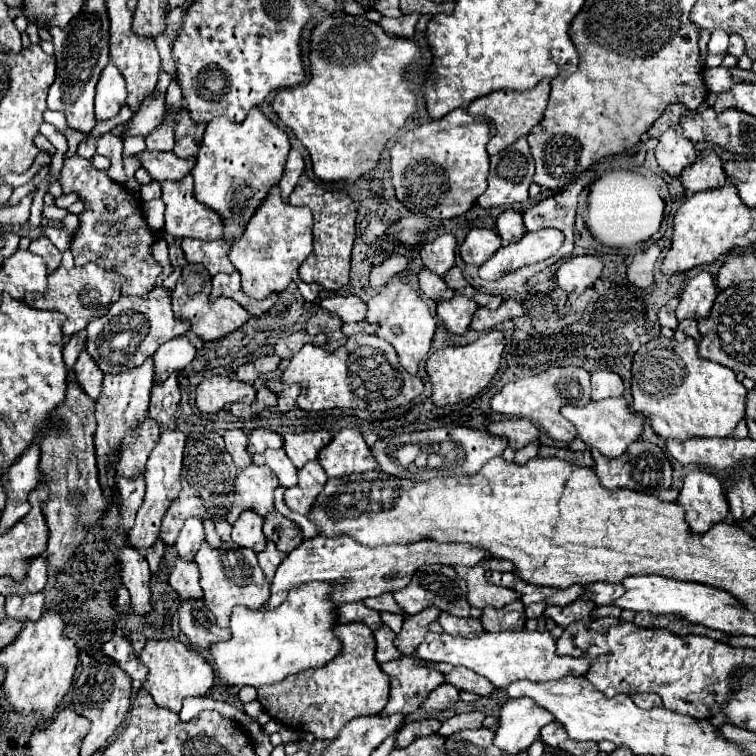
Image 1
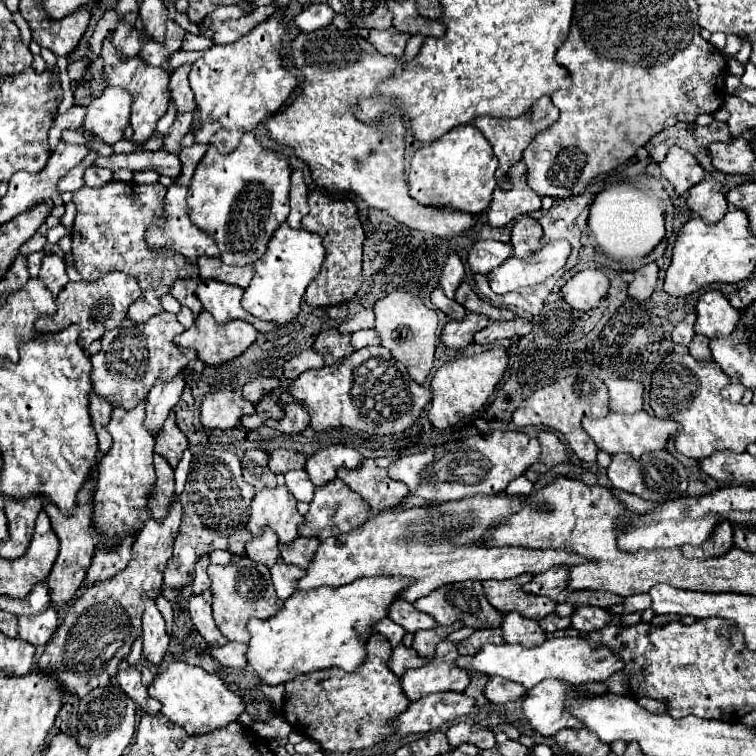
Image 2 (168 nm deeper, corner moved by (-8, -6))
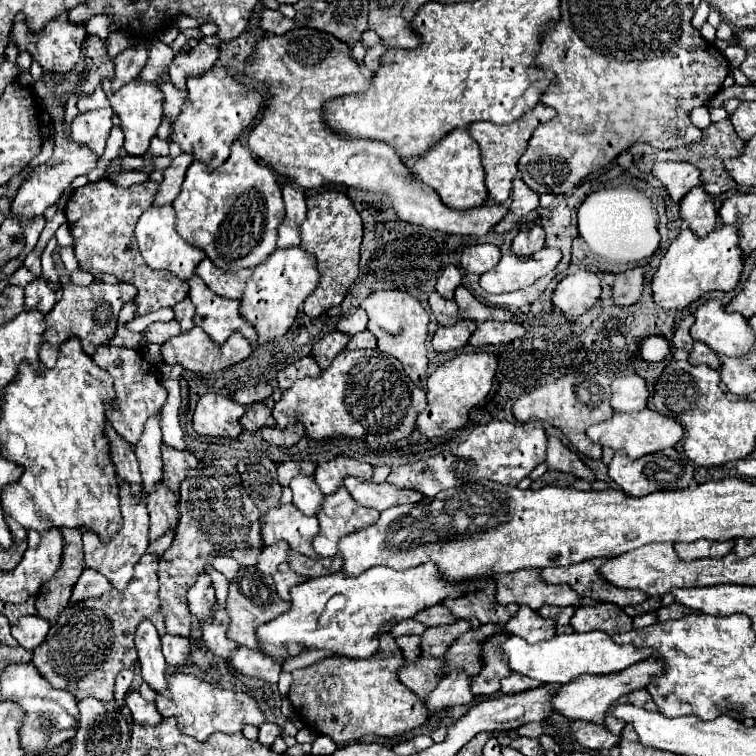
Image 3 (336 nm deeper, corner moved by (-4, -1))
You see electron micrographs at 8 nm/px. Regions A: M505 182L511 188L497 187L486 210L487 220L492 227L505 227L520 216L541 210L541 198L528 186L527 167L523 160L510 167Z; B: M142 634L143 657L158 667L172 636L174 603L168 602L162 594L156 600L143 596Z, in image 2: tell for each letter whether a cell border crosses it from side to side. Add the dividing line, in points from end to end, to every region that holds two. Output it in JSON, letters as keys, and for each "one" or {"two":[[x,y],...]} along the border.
{"A":"one","B":{"two":[[155,600],[155,606],[163,618],[165,630],[170,636]]}}

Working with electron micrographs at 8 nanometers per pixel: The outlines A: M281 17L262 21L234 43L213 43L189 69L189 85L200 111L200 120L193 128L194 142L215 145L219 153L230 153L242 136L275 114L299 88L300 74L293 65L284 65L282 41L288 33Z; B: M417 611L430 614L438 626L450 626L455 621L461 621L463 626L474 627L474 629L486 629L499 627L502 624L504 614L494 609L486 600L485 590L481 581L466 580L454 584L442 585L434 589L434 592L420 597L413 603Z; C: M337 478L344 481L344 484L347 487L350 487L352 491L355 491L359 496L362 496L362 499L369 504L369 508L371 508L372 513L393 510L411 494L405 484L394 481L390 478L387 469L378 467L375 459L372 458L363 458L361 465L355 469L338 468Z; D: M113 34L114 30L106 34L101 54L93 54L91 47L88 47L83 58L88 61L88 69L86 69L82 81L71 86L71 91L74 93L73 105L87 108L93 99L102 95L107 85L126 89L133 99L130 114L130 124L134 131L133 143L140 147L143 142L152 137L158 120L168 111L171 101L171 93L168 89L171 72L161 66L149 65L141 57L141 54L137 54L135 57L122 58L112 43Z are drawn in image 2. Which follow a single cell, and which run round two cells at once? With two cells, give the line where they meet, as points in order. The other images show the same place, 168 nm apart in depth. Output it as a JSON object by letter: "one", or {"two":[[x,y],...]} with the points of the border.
{"A":"one","B":"one","C":"one","D":{"two":[[101,54],[103,74],[108,84]]}}

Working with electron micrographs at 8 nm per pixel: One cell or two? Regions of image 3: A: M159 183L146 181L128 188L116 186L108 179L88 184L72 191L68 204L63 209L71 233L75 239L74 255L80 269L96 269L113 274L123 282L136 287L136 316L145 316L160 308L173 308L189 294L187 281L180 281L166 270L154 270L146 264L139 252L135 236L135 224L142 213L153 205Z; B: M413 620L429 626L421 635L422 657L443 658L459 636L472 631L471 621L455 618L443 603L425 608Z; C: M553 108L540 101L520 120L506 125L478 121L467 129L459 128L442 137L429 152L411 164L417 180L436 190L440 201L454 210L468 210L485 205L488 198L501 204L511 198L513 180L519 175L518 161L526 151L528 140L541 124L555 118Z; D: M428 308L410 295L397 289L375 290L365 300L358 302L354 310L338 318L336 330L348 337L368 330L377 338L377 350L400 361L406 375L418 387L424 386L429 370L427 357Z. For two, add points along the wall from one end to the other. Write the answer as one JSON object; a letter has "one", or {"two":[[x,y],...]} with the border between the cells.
{"A":"one","B":{"two":[[457,620],[449,624],[429,627]]},"C":{"two":[[467,128],[469,135],[479,147],[480,162],[484,170],[484,183],[489,197]]},"D":{"two":[[356,305],[360,306],[365,312],[367,329]]}}

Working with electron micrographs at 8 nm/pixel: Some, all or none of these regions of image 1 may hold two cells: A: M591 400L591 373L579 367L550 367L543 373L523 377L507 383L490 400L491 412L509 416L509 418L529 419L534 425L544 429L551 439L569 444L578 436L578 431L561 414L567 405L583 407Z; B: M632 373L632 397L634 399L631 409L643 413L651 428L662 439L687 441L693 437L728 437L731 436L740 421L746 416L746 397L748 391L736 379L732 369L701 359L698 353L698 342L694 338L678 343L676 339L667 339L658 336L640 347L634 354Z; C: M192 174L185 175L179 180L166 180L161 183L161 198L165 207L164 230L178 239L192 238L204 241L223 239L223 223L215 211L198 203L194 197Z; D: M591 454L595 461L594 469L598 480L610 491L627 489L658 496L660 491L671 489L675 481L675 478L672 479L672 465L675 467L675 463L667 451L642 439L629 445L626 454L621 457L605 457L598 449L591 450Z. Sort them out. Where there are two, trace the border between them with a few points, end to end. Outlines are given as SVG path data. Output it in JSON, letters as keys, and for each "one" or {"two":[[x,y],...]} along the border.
{"A":"one","B":"one","C":"one","D":"one"}

